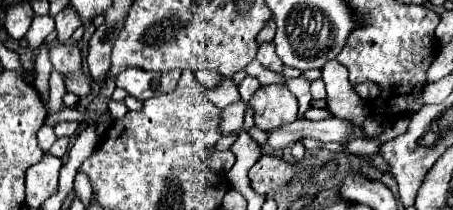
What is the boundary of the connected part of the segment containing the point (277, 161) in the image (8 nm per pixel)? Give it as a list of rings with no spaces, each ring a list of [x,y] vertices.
[[[262,156],[248,172],[250,186],[258,194],[268,194],[278,188],[284,188],[294,176],[294,166],[278,156]]]

